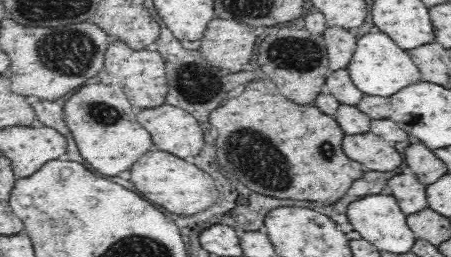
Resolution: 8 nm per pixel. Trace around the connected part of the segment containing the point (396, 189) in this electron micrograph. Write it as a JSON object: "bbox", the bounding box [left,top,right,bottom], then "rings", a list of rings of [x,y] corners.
{"bbox":[388,174,426,214],"rings":[[[398,174],[388,180],[388,190],[392,196],[396,196],[402,212],[414,214],[424,210],[426,204],[426,186],[416,180],[416,176],[410,174]]]}

